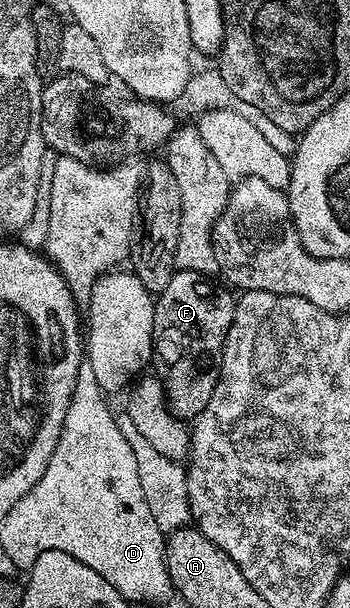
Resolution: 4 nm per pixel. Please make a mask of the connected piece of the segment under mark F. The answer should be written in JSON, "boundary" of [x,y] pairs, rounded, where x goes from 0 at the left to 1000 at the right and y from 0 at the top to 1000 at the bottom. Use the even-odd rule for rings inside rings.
{"boundary":[[[497,444],[489,462],[477,462],[477,475],[466,475],[443,492],[437,500],[437,589],[431,592],[434,609],[443,612],[460,632],[471,637],[471,658],[483,661],[483,669],[497,683],[509,683],[517,689],[549,692],[563,688],[569,679],[580,679],[580,673],[591,673],[591,660],[603,660],[603,646],[614,646],[614,633],[620,622],[631,612],[631,582],[637,581],[637,567],[649,548],[660,541],[660,528],[666,526],[666,507],[671,503],[671,485],[651,470],[629,472],[617,457],[571,452],[566,446],[520,446]]]}

